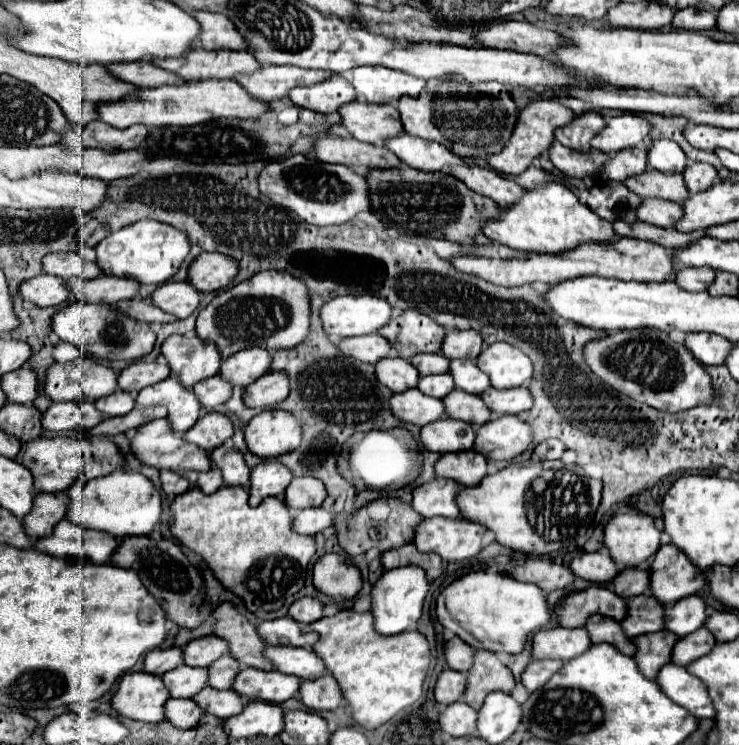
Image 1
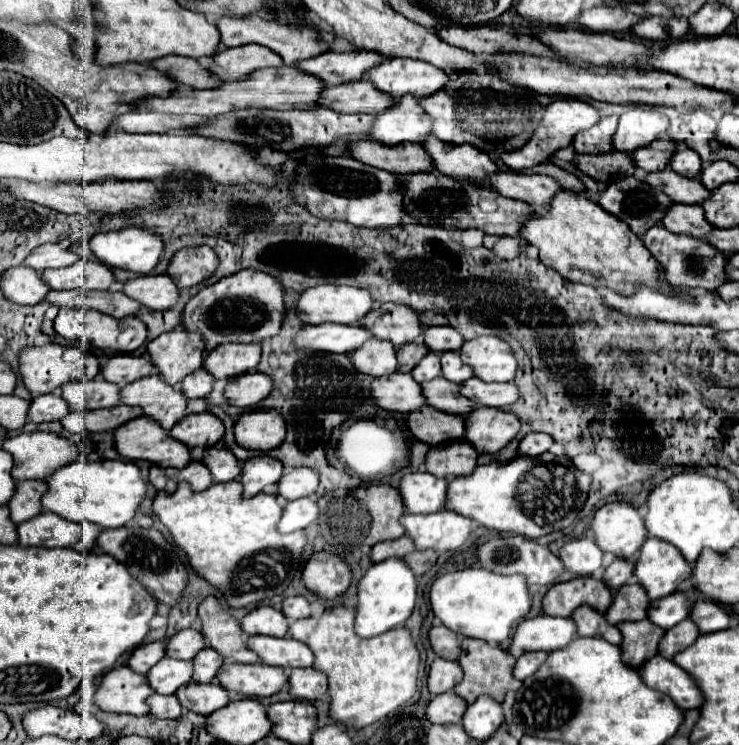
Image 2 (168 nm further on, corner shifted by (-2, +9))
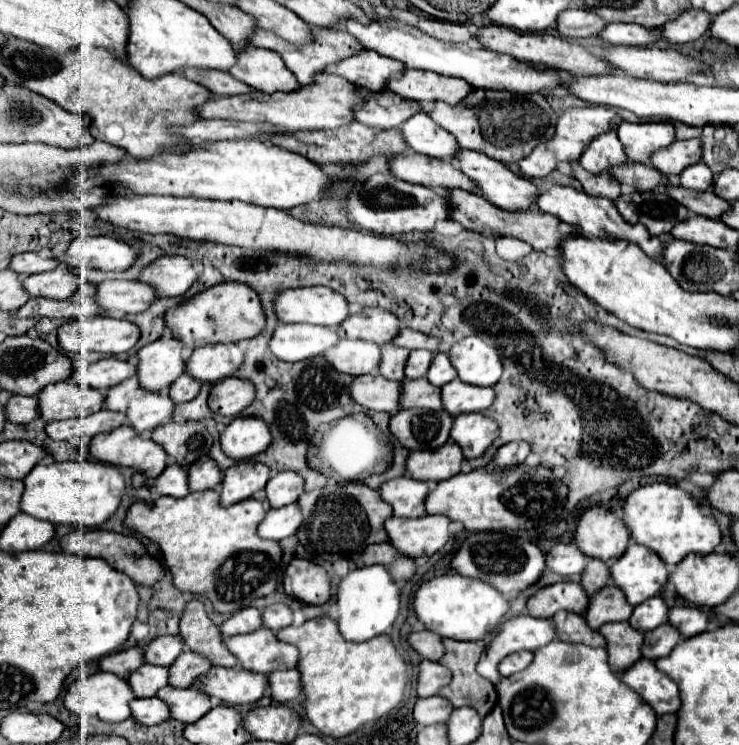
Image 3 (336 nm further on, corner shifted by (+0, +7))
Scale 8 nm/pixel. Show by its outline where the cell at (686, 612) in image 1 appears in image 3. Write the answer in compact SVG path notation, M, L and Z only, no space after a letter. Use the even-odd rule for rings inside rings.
M652 597L652 599L636 605L634 613L628 621L632 623L634 629L652 631L652 629L668 623L668 611L670 611L670 607L664 603L662 597Z

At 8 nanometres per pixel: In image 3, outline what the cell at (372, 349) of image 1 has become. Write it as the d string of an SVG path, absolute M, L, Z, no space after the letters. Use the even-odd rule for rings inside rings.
M278 323L270 341L270 351L282 361L304 361L328 351L340 343L338 327L306 325L306 323Z

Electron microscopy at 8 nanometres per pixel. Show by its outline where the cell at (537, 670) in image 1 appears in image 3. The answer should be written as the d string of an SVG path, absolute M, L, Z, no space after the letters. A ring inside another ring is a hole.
M516 651L516 653L508 655L504 659L504 663L500 663L498 671L500 671L502 677L510 677L514 673L520 673L520 671L524 671L532 663L532 657L534 657L532 651Z

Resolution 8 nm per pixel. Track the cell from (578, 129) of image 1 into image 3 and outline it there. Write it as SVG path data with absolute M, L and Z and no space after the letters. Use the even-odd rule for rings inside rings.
M612 129L592 139L592 143L584 149L584 155L580 155L578 161L586 171L598 175L598 173L606 173L612 165L626 163L628 159L616 137L616 131Z

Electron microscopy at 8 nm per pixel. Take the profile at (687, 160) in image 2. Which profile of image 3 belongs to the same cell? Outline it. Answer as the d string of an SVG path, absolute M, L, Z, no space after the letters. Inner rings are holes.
M694 163L692 167L686 167L682 173L680 173L680 183L682 187L688 187L688 189L696 189L696 191L706 191L712 187L712 171L706 167L706 163Z

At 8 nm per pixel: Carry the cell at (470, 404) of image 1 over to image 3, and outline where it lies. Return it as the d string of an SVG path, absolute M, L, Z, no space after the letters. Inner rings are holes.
M404 379L402 381L402 407L422 407L430 411L444 409L440 387L432 387L428 379Z

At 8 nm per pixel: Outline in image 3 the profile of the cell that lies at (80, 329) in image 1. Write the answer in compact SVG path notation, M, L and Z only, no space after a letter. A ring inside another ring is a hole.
M94 317L88 321L68 321L58 327L58 343L68 353L96 351L118 355L130 351L138 339L138 325L126 319Z

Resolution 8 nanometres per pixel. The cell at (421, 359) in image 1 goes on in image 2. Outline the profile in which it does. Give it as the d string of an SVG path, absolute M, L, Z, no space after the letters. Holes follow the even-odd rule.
M410 343L410 345L402 345L398 349L398 371L400 373L410 373L422 357L426 357L430 351L426 349L424 343Z

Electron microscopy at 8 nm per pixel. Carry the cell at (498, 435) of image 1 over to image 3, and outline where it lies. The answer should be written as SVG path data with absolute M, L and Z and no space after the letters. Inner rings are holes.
M464 413L454 417L450 437L462 447L466 459L476 459L500 437L500 427L482 413Z

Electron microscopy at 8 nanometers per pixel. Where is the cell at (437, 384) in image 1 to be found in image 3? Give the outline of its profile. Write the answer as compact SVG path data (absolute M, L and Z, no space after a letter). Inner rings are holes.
M412 351L408 357L408 363L406 363L406 377L408 379L426 377L430 363L432 363L430 351Z

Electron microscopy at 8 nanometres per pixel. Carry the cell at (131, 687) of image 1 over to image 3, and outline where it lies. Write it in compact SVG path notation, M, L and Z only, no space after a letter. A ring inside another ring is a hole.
M96 673L88 677L88 707L96 719L102 721L124 721L132 715L130 701L134 699L134 691L128 681L112 675L112 673Z

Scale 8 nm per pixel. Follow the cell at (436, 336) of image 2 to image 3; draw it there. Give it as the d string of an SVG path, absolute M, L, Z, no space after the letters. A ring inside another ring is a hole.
M402 329L400 335L396 337L394 345L398 347L406 347L406 349L428 349L428 351L436 351L440 345L440 339L436 339L434 335L422 333L422 331L414 331L414 329Z

